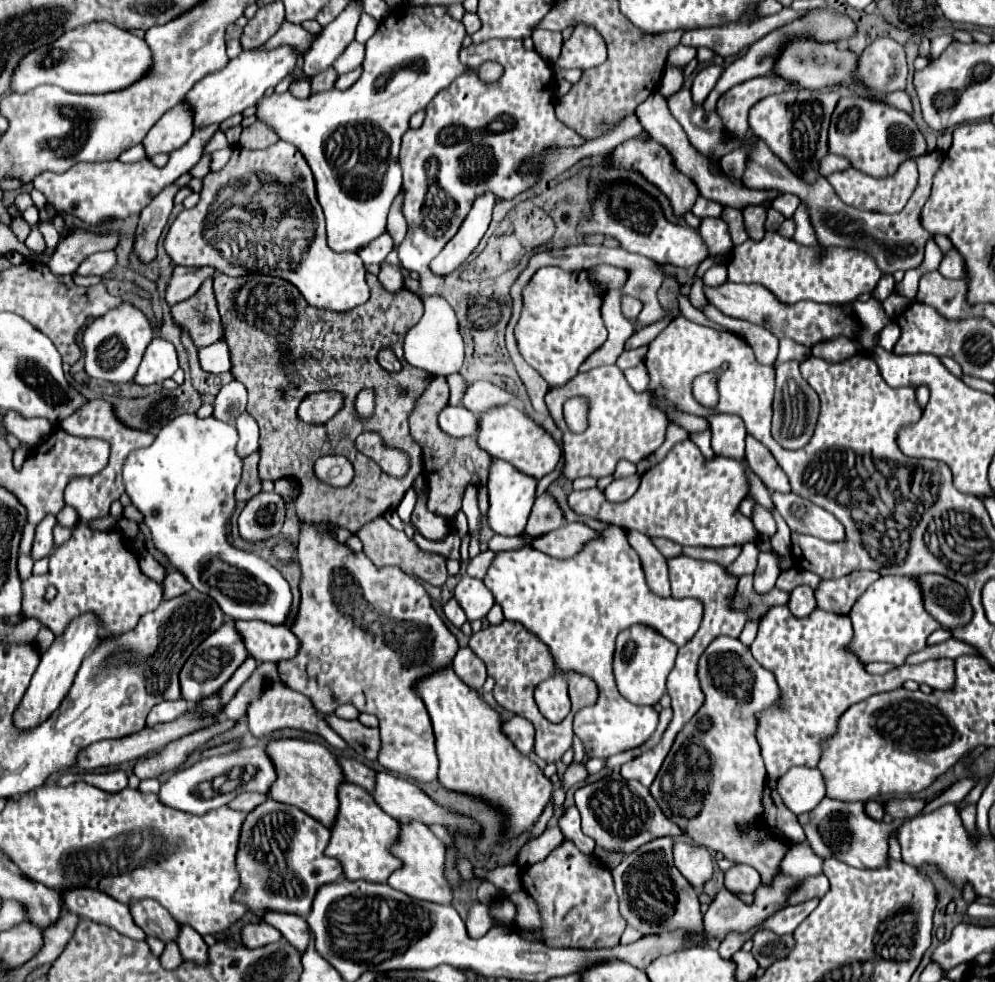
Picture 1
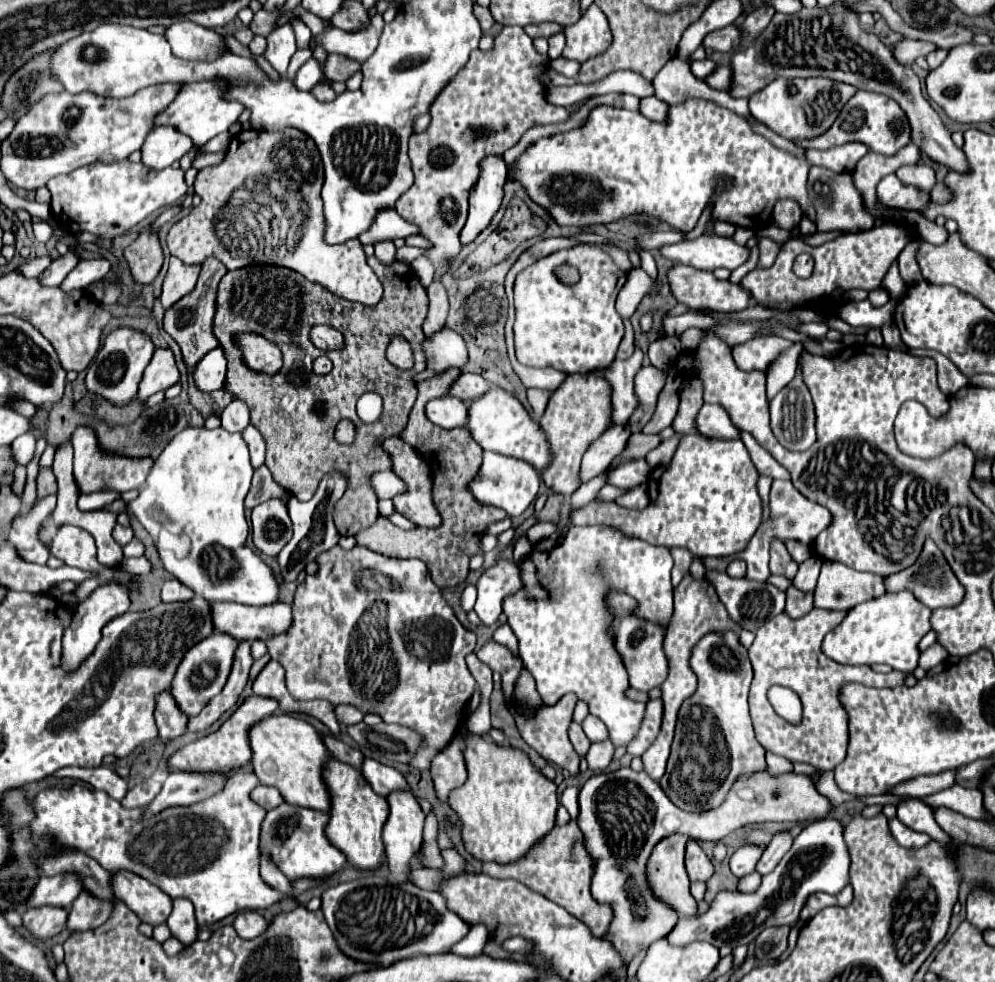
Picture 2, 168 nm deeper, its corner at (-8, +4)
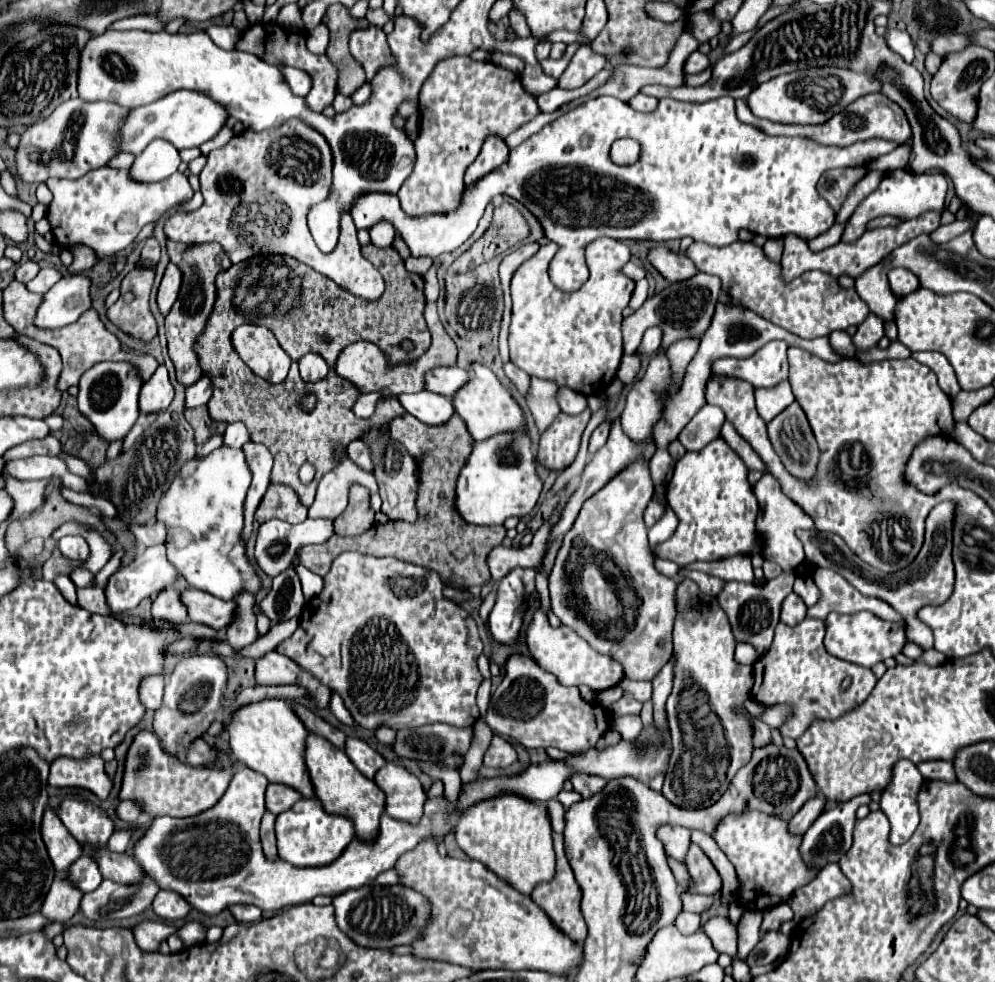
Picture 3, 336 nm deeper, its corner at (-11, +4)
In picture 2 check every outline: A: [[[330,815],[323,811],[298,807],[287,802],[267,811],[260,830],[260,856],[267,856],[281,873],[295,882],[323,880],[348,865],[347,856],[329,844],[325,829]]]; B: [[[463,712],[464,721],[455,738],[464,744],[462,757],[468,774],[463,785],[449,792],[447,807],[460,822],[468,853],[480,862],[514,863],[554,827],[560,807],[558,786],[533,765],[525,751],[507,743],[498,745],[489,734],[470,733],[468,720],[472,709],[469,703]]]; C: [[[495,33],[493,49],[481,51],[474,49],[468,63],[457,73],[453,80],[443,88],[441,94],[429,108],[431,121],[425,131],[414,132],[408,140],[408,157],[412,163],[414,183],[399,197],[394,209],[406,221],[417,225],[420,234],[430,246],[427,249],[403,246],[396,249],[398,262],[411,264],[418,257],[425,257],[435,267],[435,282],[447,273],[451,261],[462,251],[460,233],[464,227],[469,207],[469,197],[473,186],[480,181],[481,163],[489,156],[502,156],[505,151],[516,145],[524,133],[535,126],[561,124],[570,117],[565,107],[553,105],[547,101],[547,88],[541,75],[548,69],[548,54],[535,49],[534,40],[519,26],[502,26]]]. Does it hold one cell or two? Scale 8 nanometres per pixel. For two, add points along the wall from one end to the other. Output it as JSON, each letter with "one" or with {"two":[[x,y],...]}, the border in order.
{"A":"one","B":"one","C":"one"}

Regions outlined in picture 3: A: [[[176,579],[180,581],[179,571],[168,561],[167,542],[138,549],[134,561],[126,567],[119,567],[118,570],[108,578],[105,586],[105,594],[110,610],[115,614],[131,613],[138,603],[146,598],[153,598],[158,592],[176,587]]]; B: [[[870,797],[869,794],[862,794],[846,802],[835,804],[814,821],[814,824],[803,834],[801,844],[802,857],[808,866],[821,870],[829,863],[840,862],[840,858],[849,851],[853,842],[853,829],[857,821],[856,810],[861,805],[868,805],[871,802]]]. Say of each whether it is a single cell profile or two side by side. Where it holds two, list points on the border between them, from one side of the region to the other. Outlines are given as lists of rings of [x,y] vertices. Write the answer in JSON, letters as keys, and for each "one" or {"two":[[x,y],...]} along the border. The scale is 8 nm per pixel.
{"A":"one","B":"one"}

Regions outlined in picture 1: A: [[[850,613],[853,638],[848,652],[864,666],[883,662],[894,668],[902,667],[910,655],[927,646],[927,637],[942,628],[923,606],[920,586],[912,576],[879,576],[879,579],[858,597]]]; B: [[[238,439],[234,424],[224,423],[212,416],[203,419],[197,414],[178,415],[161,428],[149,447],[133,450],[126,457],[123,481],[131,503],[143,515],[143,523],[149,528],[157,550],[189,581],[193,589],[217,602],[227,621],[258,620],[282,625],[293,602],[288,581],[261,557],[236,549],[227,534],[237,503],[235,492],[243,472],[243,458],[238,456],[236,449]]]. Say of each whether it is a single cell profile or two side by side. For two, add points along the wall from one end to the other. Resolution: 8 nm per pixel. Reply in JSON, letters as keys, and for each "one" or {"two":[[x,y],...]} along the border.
{"A":"one","B":"one"}

